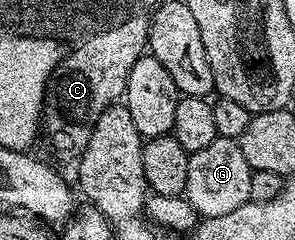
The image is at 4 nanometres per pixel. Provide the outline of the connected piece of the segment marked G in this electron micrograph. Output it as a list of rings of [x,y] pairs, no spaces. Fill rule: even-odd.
[[[215,137],[209,147],[201,147],[201,151],[189,156],[189,176],[185,179],[185,191],[183,196],[199,212],[200,218],[226,215],[234,211],[247,201],[251,200],[249,183],[251,182],[252,170],[241,151],[238,140],[229,137]]]

